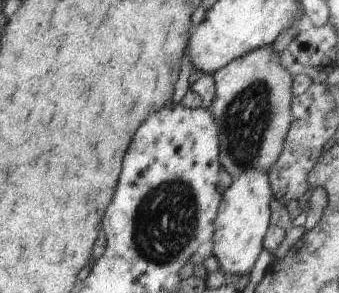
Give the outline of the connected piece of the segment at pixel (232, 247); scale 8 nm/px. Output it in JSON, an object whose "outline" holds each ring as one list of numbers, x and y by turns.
{"outline":[[247,170,233,180,233,184,226,190,222,206,215,221,215,236,212,240,211,254,218,261,225,276,243,276,256,270,256,263,264,251,264,240,271,224,271,200,274,198,271,182,267,171]]}

